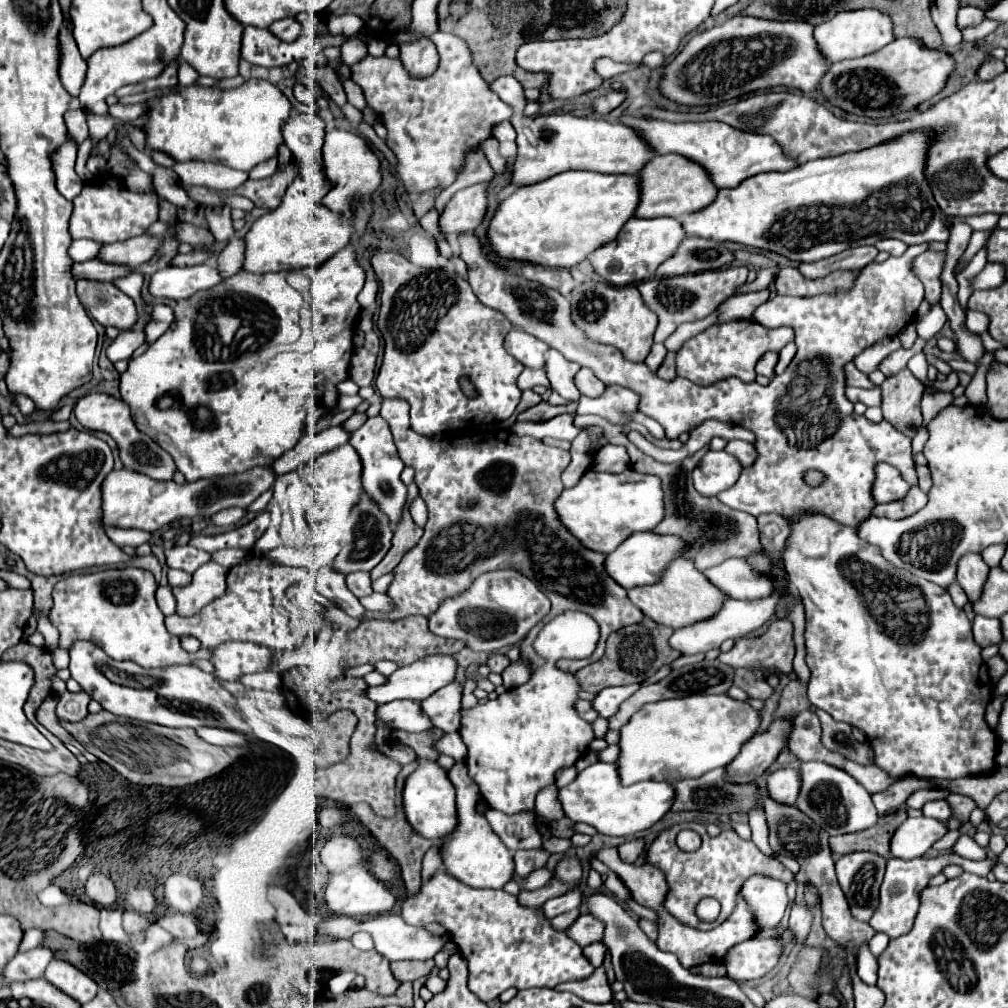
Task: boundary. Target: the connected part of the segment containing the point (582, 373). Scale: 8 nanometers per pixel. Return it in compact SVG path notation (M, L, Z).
M579 369L579 373L575 375L575 385L581 391L581 395L587 395L587 397L599 397L607 387L589 369Z

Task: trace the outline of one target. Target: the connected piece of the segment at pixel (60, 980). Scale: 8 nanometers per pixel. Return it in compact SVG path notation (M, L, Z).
M53 959L45 971L45 979L55 985L59 991L67 993L69 997L73 997L77 1003L87 1003L97 995L97 983L93 983L93 979L89 979L87 975L83 975L81 971L77 971L71 963L65 961L57 961Z

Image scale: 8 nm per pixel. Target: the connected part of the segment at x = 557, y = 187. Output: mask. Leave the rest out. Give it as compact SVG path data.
M565 171L545 183L533 183L529 187L517 187L517 191L499 203L493 213L491 227L487 229L487 249L501 259L523 261L541 267L565 267L571 269L583 261L599 245L617 237L627 219L635 213L639 203L639 177L637 175L601 175L591 171Z

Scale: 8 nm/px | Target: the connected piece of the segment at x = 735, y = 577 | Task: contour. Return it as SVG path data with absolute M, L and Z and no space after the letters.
M729 559L703 571L703 575L731 599L757 599L773 593L769 579L757 575L745 559Z

